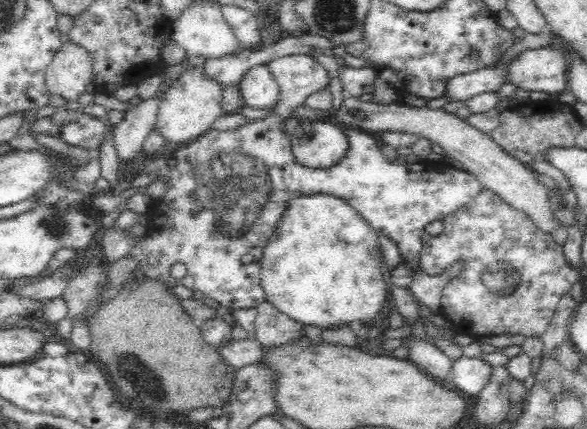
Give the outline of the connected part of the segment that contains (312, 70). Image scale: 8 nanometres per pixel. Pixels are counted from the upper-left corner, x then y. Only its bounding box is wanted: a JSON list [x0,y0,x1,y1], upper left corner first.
[262,54,330,121]

